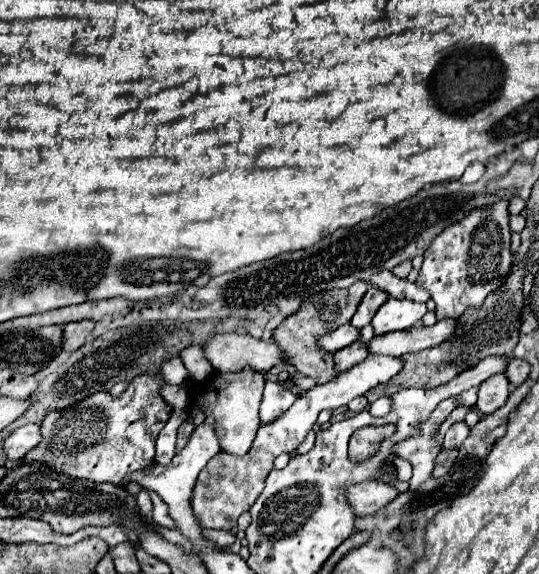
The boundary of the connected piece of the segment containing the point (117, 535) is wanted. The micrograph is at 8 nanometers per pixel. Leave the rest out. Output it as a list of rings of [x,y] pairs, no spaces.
[[[109,525],[109,527],[83,527],[77,533],[103,533],[105,541],[109,543],[109,547],[115,547],[121,541],[127,541],[127,535],[123,531],[123,527],[119,525]]]

